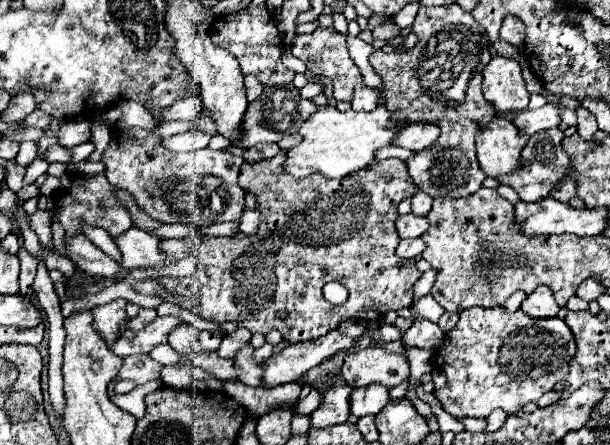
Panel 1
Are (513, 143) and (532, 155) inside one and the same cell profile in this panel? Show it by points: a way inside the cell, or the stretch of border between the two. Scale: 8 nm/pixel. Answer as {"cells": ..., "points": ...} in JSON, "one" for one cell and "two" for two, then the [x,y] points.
{"cells":"two","points":[[498,179],[504,175],[511,175],[513,172],[519,171],[519,168],[522,168],[523,148],[526,148],[530,137]]}

